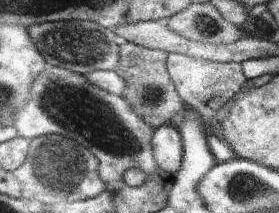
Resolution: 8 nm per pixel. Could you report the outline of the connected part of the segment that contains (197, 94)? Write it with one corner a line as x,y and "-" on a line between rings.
168,52
165,64
172,84
177,90
181,101
185,103
187,108
194,109
206,121
204,128
207,133
212,133
222,139
220,124
211,123
209,120
246,83
247,77
242,71
241,63
215,62
212,60
191,58
184,54
177,54
176,52

